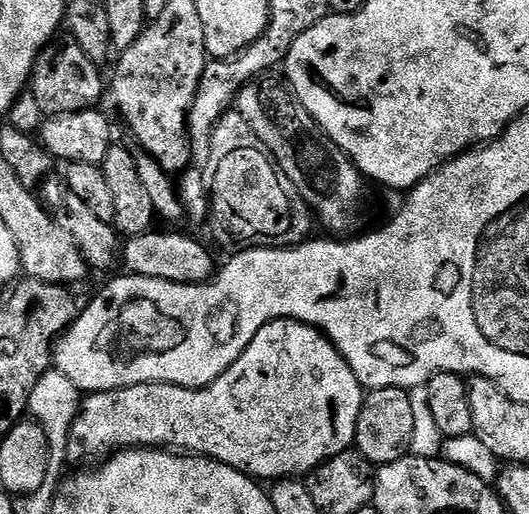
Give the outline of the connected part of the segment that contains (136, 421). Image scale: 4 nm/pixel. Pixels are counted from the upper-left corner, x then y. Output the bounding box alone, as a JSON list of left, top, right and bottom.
[66,319,364,481]

